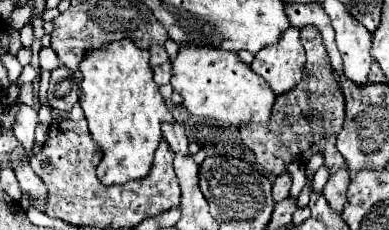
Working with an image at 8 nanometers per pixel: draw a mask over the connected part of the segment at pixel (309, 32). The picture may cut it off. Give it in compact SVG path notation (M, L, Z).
M310 25L302 27L300 41L308 57L302 83L290 89L290 93L276 97L268 125L246 125L240 129L242 141L254 153L256 163L274 177L288 173L288 163L310 159L316 153L324 155L324 167L330 171L330 175L334 175L344 165L344 157L336 149L336 139L344 121L344 95L338 81L334 79L334 71L318 29Z

